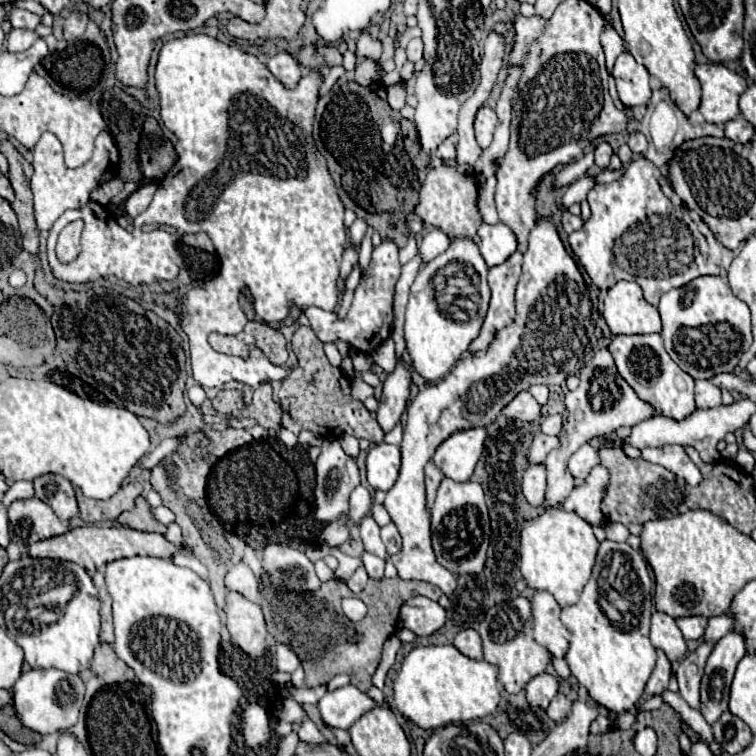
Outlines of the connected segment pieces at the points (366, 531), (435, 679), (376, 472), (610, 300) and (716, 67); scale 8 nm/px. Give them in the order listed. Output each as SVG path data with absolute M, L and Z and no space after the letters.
M365 516L359 526L361 526L361 540L363 540L365 550L379 556L379 558L387 558L385 546L383 546L383 542L379 538L379 526L375 524L375 520L371 516Z
M453 644L413 648L401 664L393 690L397 710L423 730L439 730L445 724L483 718L497 710L501 698L497 668L461 654Z
M377 444L367 454L367 480L375 490L389 490L401 468L399 446Z
M621 280L609 290L603 318L615 336L661 332L661 318L657 308L645 302L643 290L635 282Z
M697 64L695 76L701 84L699 112L707 122L725 124L739 116L739 98L747 88L747 82L737 72L723 64Z

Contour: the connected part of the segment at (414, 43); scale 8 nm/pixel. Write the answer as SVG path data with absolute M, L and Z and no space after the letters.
M413 38L413 40L407 44L407 56L409 56L409 60L417 62L417 60L421 58L421 52L423 52L423 42L421 42L421 38Z

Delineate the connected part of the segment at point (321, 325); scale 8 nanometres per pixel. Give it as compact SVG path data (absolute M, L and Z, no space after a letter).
M383 242L373 250L373 262L367 270L367 276L359 282L355 288L353 304L347 312L345 320L337 320L333 312L321 310L321 308L307 308L305 316L309 318L309 324L315 332L315 336L321 342L335 342L335 340L345 340L359 352L375 352L377 346L389 338L391 324L393 324L393 294L395 294L395 284L401 274L401 264L399 264L399 248L393 242Z

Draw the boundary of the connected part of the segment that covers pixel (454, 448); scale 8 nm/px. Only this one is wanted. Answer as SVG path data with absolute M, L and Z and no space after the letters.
M469 428L451 434L433 454L433 462L443 470L445 476L465 482L471 478L473 468L483 452L483 442L487 438L485 428Z

